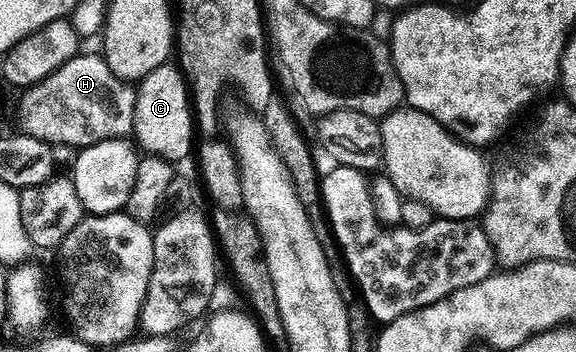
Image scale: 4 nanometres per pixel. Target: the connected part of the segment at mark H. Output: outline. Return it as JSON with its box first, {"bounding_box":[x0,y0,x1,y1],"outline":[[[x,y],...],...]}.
{"bounding_box":[16,55,136,150],"outline":[[[84,55],[70,58],[70,62],[54,70],[54,74],[19,93],[16,116],[20,119],[21,133],[53,146],[65,144],[71,150],[79,150],[103,140],[118,140],[131,133],[136,88],[131,83],[119,80],[110,66],[106,66],[103,55]]]}

